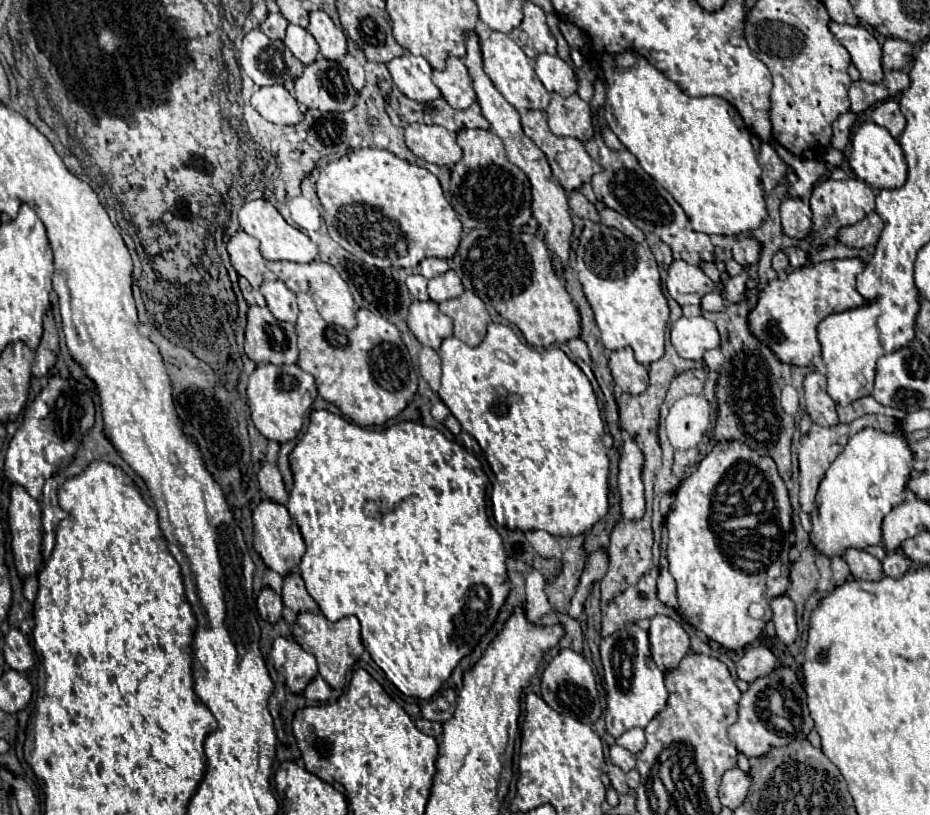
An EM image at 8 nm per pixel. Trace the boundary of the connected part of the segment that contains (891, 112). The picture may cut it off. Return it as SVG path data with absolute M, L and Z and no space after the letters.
M886 100L886 102L878 104L872 110L872 122L886 128L892 134L892 138L898 138L906 126L906 118L902 116L898 102L894 102L894 100Z

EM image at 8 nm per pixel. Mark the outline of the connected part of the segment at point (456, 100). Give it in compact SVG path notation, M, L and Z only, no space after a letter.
M448 58L446 68L442 72L432 72L432 80L440 88L444 100L456 110L468 108L476 100L470 74L460 58Z

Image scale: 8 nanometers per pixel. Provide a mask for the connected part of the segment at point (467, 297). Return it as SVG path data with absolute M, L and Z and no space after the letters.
M470 290L462 296L440 302L440 310L452 318L454 336L468 346L478 346L486 336L486 326L490 322L490 314L486 304Z

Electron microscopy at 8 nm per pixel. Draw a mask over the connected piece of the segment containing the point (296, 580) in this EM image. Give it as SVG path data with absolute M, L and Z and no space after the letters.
M292 570L284 576L284 588L282 588L282 602L286 608L290 608L292 612L314 612L318 608L318 604L312 600L312 596L308 594L302 576L298 574L298 570Z

